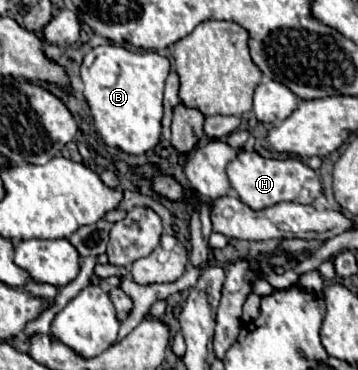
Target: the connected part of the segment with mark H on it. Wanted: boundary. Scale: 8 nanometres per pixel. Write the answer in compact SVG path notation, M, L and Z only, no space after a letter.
M241 151L237 159L227 165L227 175L231 187L239 193L241 201L255 211L277 205L281 201L313 203L321 195L319 175L297 159L263 159L255 151Z

